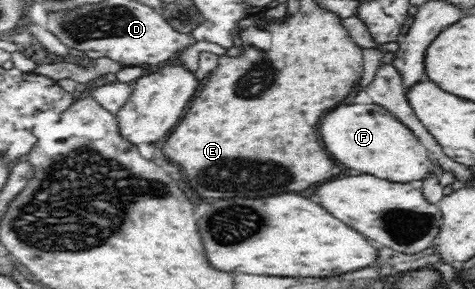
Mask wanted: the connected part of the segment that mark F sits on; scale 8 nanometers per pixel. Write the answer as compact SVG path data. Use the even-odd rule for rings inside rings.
M354 103L330 111L320 123L320 135L328 153L350 169L376 175L380 179L406 183L426 179L432 162L426 146L396 114L378 103Z

